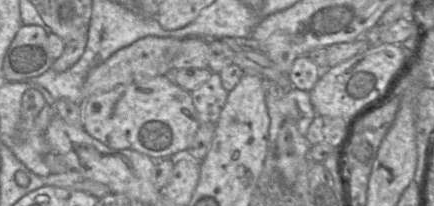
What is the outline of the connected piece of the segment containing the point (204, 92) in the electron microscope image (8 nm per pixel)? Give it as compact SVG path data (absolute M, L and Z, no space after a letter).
M212 72L206 82L190 93L199 123L216 124L229 94L222 85L219 73Z

